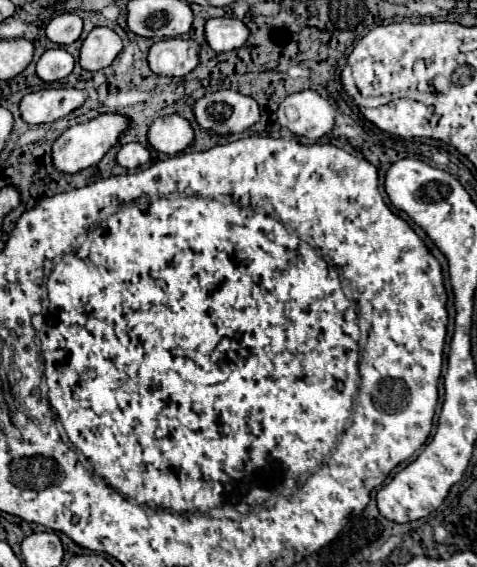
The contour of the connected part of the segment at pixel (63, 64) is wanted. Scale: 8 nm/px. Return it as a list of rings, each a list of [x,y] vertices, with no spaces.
[[[48,49],[36,63],[36,73],[42,81],[60,81],[72,73],[74,63],[74,57],[66,49]]]

